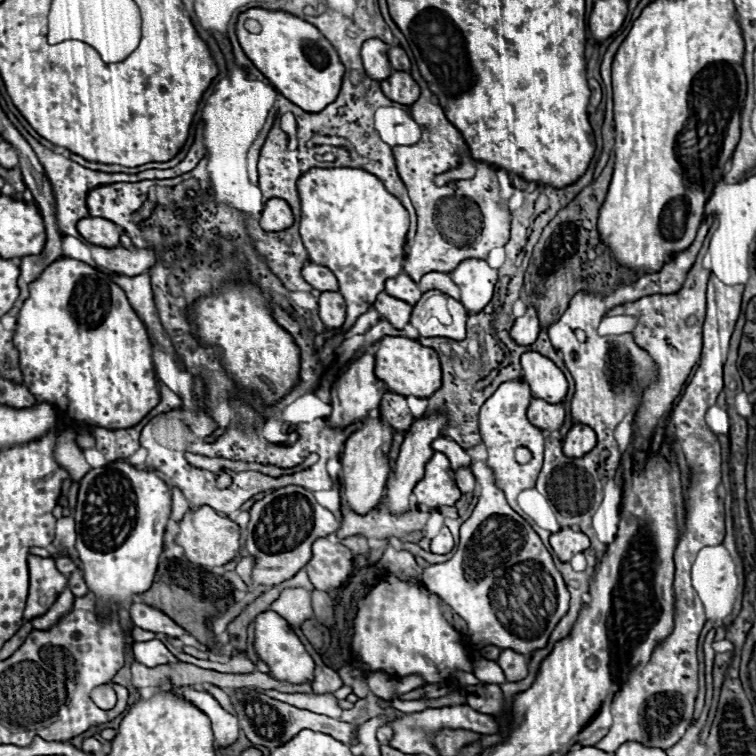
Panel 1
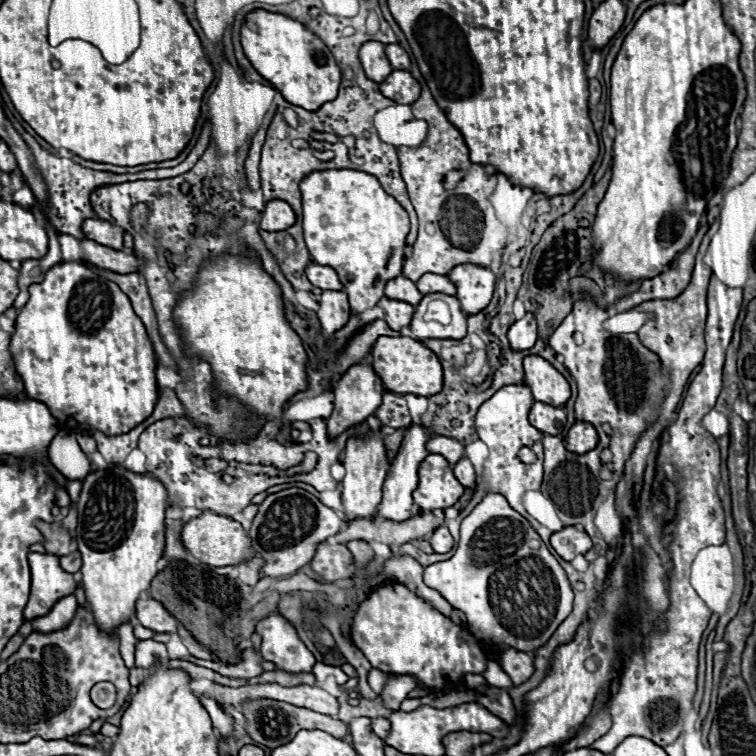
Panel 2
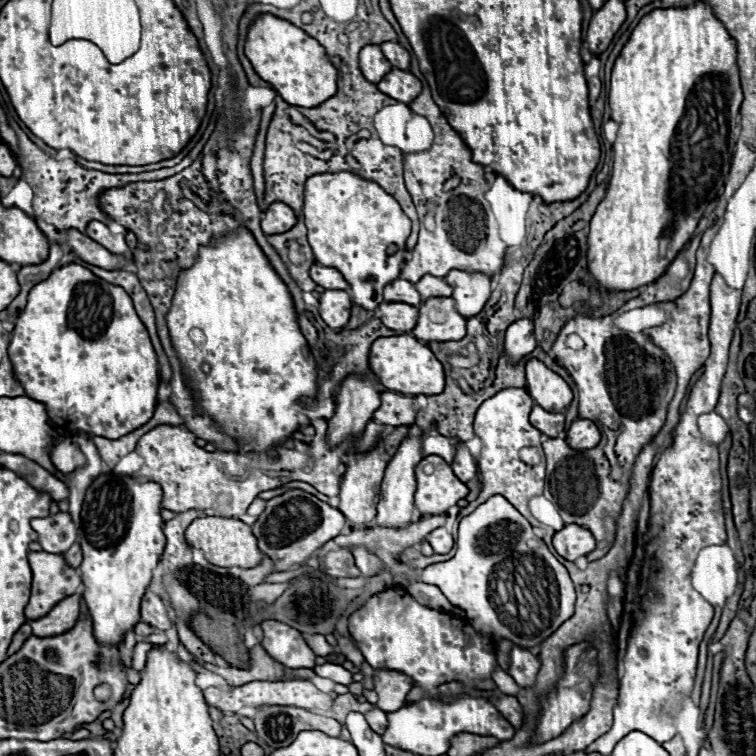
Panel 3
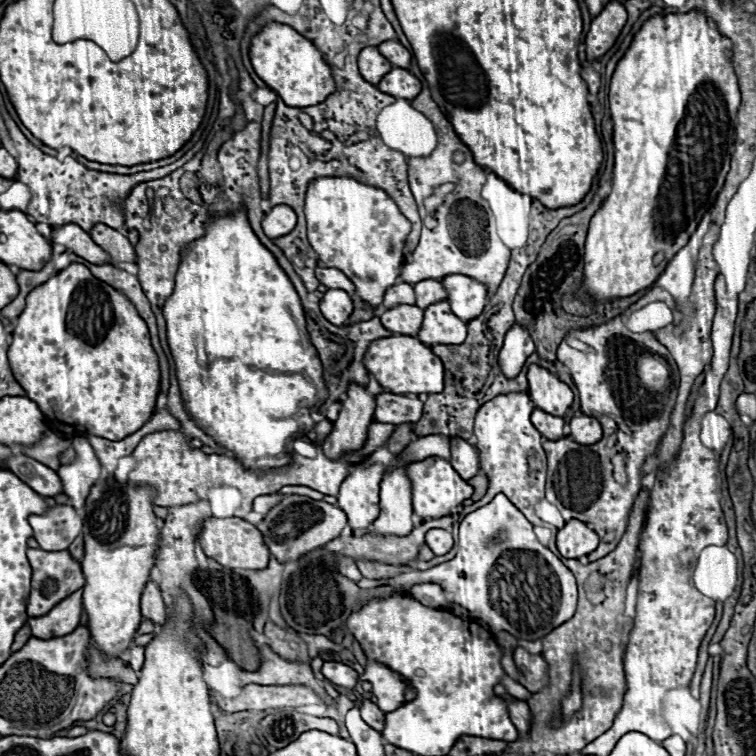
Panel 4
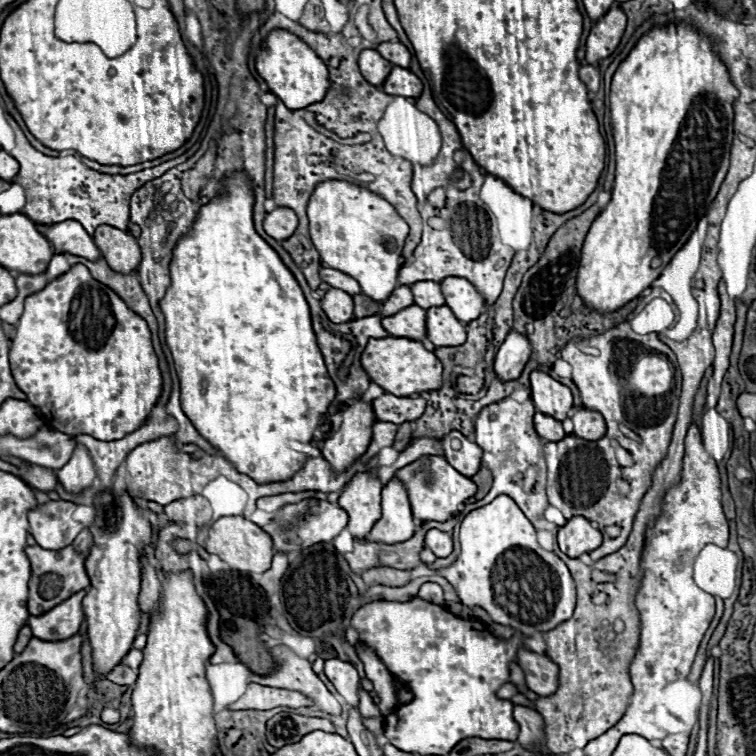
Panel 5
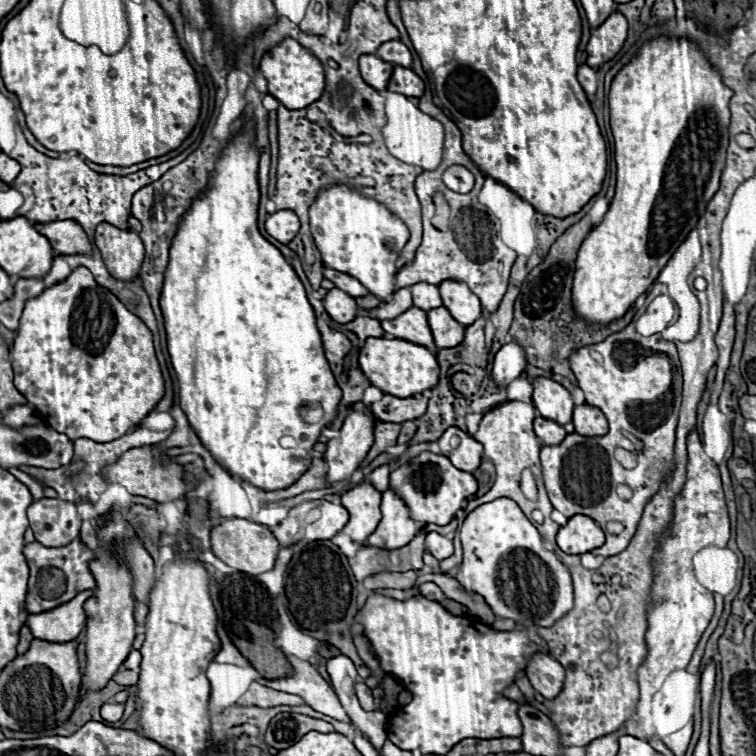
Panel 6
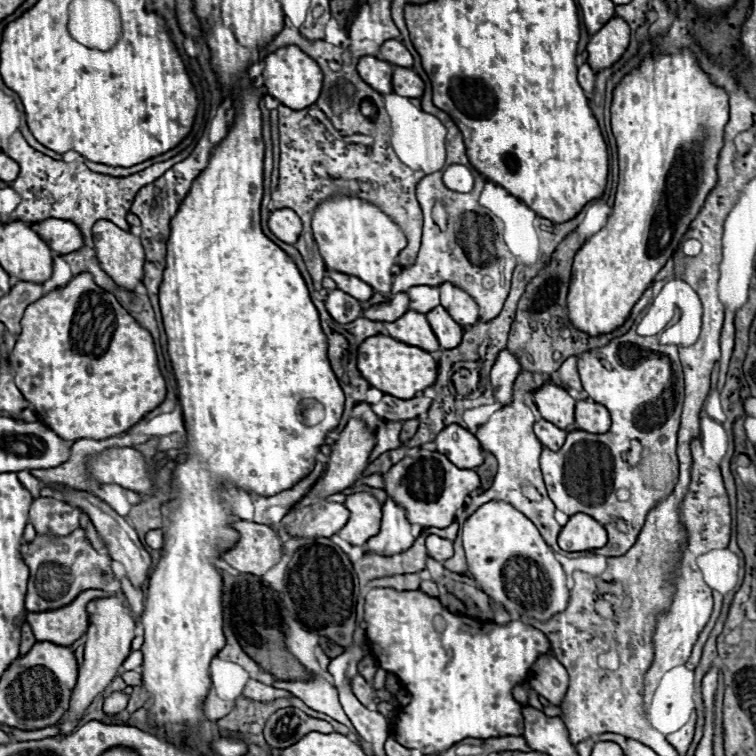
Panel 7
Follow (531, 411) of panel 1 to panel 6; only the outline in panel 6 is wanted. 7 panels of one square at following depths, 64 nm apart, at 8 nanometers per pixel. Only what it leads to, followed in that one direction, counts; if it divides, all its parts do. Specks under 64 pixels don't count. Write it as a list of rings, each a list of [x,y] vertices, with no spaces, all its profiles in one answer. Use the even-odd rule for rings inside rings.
[[[538,416],[534,420],[534,432],[542,440],[542,444],[552,444],[552,446],[560,444],[564,440],[564,436],[568,434],[560,424],[556,424],[552,420],[546,420],[542,416]]]

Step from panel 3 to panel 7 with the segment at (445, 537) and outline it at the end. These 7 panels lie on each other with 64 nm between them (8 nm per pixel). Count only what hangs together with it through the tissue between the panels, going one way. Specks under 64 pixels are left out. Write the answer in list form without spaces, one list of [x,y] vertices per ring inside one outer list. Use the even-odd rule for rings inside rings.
[[[430,534],[426,538],[426,548],[428,548],[428,554],[440,562],[444,562],[452,556],[452,540],[446,540],[446,538],[440,538],[434,534]]]

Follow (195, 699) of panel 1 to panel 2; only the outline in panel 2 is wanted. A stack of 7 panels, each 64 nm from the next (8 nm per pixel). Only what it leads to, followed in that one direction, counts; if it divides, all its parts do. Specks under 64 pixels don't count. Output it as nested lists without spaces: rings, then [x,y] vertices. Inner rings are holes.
[[[200,696],[200,702],[204,704],[204,708],[208,710],[210,718],[212,718],[212,724],[214,728],[218,728],[218,732],[222,736],[228,736],[232,732],[232,718],[226,716],[226,712],[212,700],[212,698],[206,698],[206,696]]]

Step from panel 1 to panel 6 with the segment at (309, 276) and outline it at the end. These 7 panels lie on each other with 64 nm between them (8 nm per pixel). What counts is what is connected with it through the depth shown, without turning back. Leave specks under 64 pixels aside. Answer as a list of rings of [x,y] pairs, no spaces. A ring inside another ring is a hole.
[[[326,268],[326,270],[324,270],[324,278],[332,280],[332,282],[336,284],[336,288],[348,292],[352,298],[360,298],[360,296],[366,296],[366,294],[368,294],[368,290],[366,290],[356,278],[348,276],[348,274],[342,274],[342,272],[338,272],[338,270]]]

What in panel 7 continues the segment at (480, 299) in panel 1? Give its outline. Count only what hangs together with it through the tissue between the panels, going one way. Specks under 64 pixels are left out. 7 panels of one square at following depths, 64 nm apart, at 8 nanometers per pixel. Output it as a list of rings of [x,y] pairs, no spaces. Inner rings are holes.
[[[444,282],[438,286],[440,302],[460,326],[472,326],[478,320],[478,304],[460,288]]]

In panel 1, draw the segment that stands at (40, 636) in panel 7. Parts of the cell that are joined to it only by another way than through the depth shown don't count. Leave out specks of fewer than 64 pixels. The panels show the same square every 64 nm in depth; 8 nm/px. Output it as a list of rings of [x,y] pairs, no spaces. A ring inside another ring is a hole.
[[[64,590],[46,614],[32,620],[34,630],[48,630],[48,628],[56,626],[72,610],[72,604],[74,604],[74,594],[70,590]]]

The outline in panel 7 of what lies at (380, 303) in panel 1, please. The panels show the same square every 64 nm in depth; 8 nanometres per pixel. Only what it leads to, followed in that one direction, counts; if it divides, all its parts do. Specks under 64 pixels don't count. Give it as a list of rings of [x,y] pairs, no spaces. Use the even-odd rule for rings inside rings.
[[[408,310],[402,318],[396,322],[386,322],[388,334],[396,340],[404,340],[406,344],[416,344],[418,348],[424,348],[428,352],[440,350],[440,344],[426,320],[424,314]]]

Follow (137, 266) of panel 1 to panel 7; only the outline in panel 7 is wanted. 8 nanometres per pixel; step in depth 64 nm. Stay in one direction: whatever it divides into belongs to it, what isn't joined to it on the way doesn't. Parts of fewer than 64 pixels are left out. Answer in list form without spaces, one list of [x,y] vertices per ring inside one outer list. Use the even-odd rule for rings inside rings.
[[[48,218],[48,220],[32,224],[32,228],[56,254],[68,254],[82,246],[82,234],[70,220]]]

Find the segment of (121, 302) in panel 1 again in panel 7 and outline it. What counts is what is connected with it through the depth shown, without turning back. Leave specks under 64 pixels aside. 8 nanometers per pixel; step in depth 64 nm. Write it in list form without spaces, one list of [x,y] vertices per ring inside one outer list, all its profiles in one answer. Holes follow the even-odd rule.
[[[88,272],[74,276],[64,288],[58,288],[34,304],[22,318],[22,332],[10,354],[14,382],[24,398],[34,406],[44,424],[64,440],[110,438],[138,424],[148,412],[166,398],[166,382],[158,368],[154,342],[110,292],[94,284]]]

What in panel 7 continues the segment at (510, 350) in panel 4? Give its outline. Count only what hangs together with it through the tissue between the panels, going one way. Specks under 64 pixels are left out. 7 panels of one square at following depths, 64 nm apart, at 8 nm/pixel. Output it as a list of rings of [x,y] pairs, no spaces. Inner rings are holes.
[[[508,350],[500,352],[496,364],[490,370],[490,386],[494,400],[502,406],[512,404],[512,384],[516,376],[520,374],[520,364],[516,356],[512,356]]]

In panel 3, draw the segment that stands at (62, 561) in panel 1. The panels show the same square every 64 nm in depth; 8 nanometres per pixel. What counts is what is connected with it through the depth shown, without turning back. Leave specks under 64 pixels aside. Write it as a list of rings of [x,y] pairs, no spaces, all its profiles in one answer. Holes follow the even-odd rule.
[[[72,544],[72,548],[64,554],[66,556],[66,562],[72,566],[72,568],[78,568],[80,562],[82,562],[82,552],[80,552],[80,544]]]

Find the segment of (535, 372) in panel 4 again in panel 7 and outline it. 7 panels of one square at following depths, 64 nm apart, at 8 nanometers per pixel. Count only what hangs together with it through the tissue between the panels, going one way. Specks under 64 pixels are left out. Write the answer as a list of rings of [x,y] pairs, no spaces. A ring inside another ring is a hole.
[[[544,384],[534,392],[536,408],[540,410],[542,418],[556,424],[558,428],[566,430],[574,424],[574,404],[576,400],[570,398],[570,394],[554,384]]]

